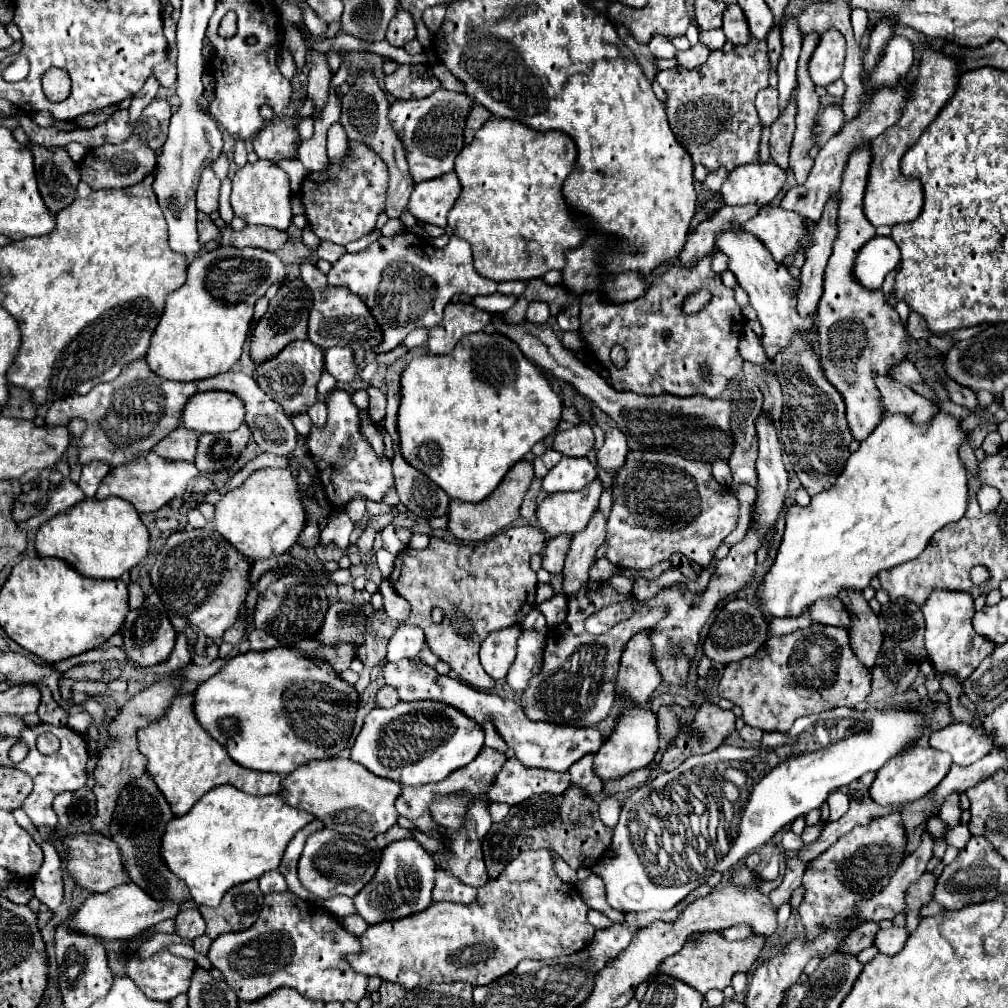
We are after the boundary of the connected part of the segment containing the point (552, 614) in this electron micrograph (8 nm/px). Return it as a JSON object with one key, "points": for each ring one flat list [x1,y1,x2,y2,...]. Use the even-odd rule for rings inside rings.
{"points":[[564,591,556,593,552,599,544,601,542,605,538,605,542,615,546,617,546,623,548,627,556,627,556,623,560,623,566,615,566,609,568,609,568,599,564,599]]}

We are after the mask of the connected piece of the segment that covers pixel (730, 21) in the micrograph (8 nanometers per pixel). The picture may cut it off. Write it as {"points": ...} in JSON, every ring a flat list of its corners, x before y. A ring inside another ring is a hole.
{"points":[[728,5,724,11,724,25,722,25,726,37,736,43,736,45,744,45,750,39,750,31,748,31,748,23,744,13,740,11,738,5]]}

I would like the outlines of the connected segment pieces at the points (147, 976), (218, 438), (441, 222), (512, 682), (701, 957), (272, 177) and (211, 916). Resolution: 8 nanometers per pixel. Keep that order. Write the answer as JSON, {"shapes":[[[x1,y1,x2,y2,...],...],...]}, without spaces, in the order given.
{"shapes":[[[158,951,146,961,128,959,126,975,132,975,140,991,154,1001,170,1001,186,993,190,979,198,967,194,959,176,957,170,951]],[[240,425,236,431,224,435,202,435,198,441,196,467,206,475,228,469,246,449,248,437,248,425]],[[456,173,440,175,440,179,430,179,414,187,408,211,422,225,436,225,446,229,446,215,452,209,456,197,460,195,460,183]],[[520,627,518,653,516,653,512,667,508,669,508,675,506,675,508,685,516,691,524,691,530,677,536,671,540,671,542,655,544,655,544,635,540,635,538,631,524,631]],[[708,931,708,933,694,933,688,937,686,945,680,949,680,953,670,955,660,963,660,967,650,975,648,981,656,979,656,975,672,975,674,979,680,979,688,983,692,989,706,995,710,989,724,989,730,985,730,979,738,971,748,971,756,957,760,955,760,949,764,945,764,937,750,935,744,941,726,941,720,933]],[[258,159,256,163,248,163,236,171,232,179,232,195,230,205,236,217,244,219,246,225,266,225,286,231,292,221,290,209,290,187,288,187,288,173,276,167,276,163]],[[252,879,226,891,220,907,198,907,206,921,206,935,216,939,222,933,248,929,260,915,262,899,258,881]]]}

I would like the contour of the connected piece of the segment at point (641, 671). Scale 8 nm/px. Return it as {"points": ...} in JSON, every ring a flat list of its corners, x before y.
{"points":[[642,631,628,641,628,645,622,653,622,659,620,659,618,675,616,675,616,699,624,697,626,703,644,705,652,697,652,693,658,689,660,673,652,661,652,645,648,641,648,635,650,635,650,631]]}

